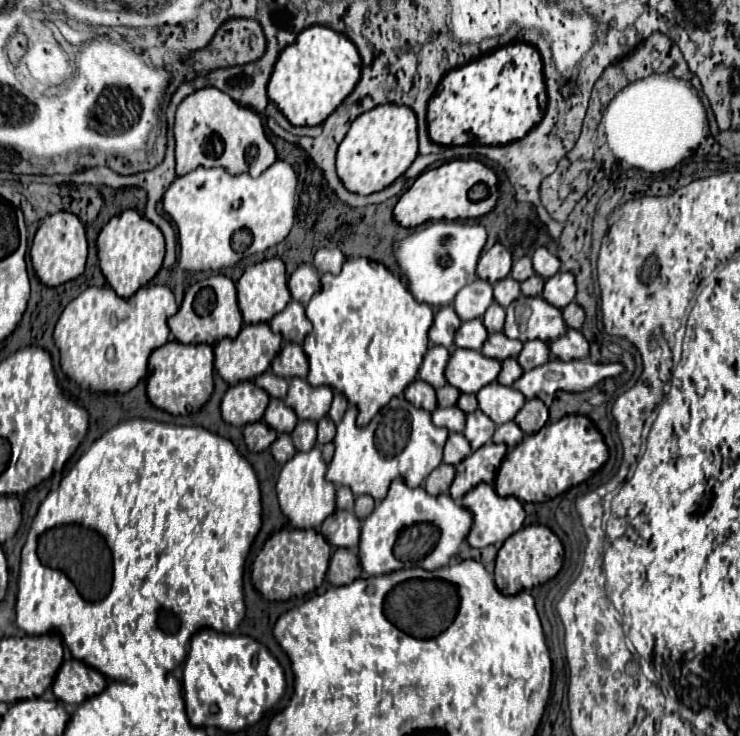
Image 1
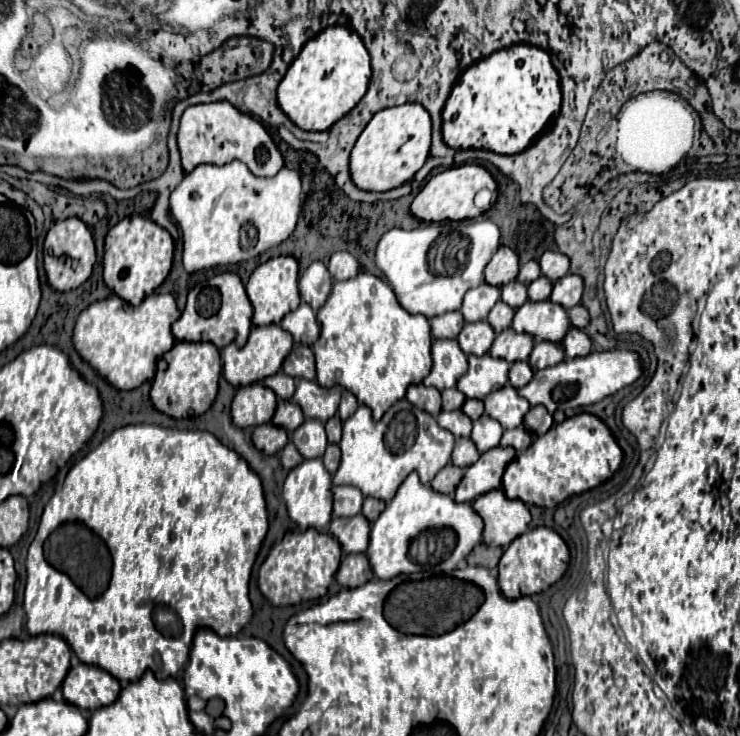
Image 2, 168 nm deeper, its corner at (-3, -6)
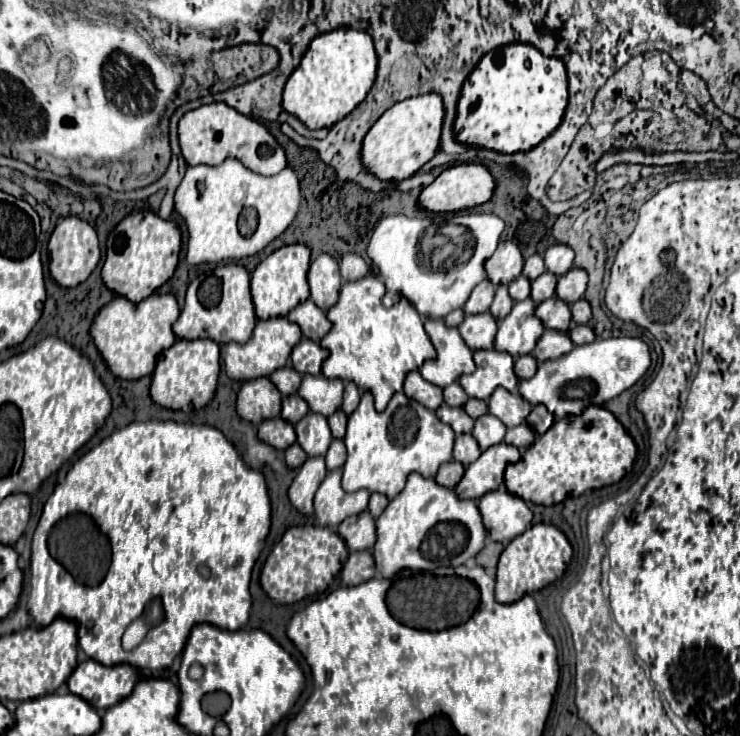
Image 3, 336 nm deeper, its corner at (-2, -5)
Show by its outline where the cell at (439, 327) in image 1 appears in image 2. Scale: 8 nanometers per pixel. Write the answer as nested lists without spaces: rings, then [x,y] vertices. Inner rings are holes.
[[[460,311],[444,313],[444,315],[430,319],[430,327],[432,327],[434,339],[454,339],[464,327],[464,317]]]

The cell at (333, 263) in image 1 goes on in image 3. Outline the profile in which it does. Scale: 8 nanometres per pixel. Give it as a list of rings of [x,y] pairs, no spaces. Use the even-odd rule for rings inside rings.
[[[345,254],[339,262],[339,270],[341,270],[343,282],[351,282],[351,280],[363,278],[369,272],[369,266],[359,254]]]

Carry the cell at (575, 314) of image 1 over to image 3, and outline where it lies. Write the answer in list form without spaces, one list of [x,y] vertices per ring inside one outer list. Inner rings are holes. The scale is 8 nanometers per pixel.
[[[581,298],[575,304],[571,304],[569,308],[571,308],[571,316],[573,316],[575,324],[587,324],[591,320],[591,306],[587,300]]]

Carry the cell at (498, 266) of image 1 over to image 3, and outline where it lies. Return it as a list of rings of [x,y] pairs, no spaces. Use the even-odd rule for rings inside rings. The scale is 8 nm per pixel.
[[[509,240],[499,242],[495,254],[485,264],[487,278],[495,286],[511,284],[521,274],[521,268],[523,268],[521,250],[513,242],[509,242]]]

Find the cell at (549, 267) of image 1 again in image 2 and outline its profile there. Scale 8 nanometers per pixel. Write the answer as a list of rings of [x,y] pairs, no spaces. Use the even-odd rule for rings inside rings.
[[[544,251],[542,259],[540,259],[540,267],[542,267],[544,277],[548,277],[550,281],[558,281],[560,277],[564,277],[568,273],[570,261],[560,251]]]

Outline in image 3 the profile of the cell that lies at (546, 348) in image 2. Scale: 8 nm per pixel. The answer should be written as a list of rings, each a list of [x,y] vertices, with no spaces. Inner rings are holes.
[[[545,330],[543,336],[539,338],[535,350],[531,352],[533,358],[541,364],[545,360],[553,360],[563,356],[565,352],[569,352],[573,348],[573,342],[569,340],[567,332],[553,332],[553,330]]]

